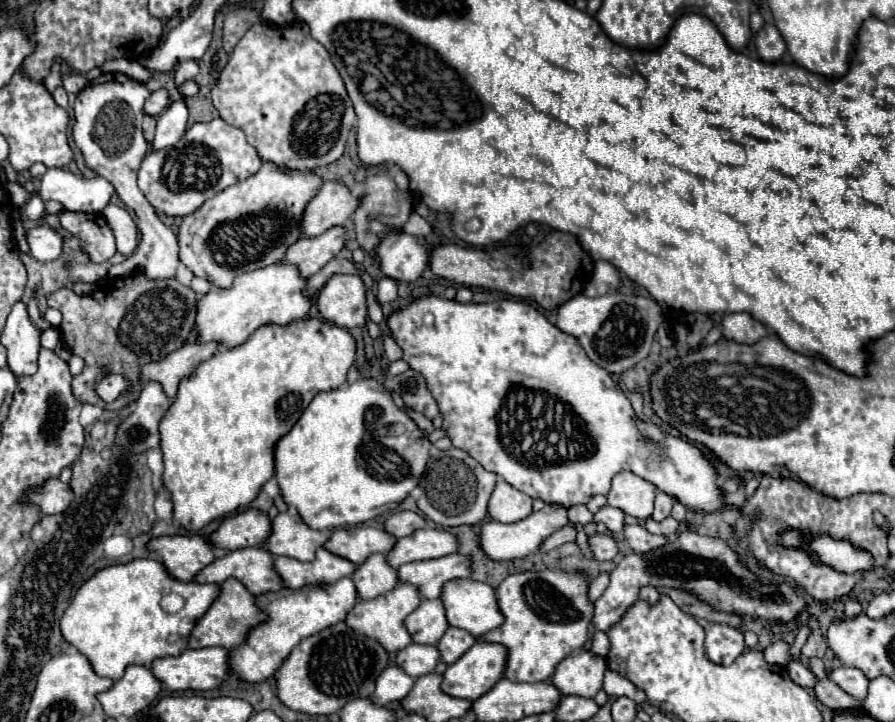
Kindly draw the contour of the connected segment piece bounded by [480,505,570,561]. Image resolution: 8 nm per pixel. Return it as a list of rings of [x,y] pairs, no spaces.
[[[544,505],[544,509],[530,513],[526,519],[504,525],[498,521],[490,521],[484,523],[480,529],[480,547],[486,551],[486,555],[494,561],[504,561],[504,559],[520,559],[520,557],[528,557],[532,553],[536,553],[542,543],[546,541],[546,537],[550,537],[554,531],[566,527],[568,521],[568,509],[562,505]]]

